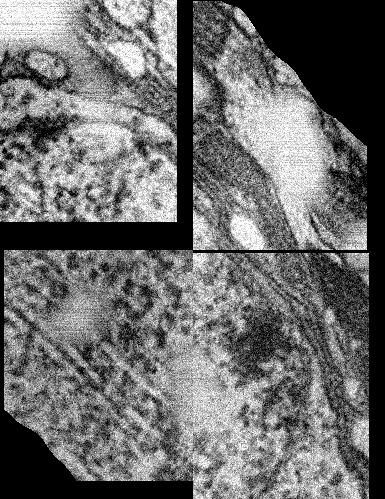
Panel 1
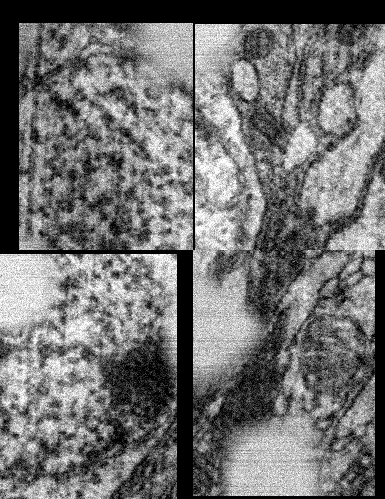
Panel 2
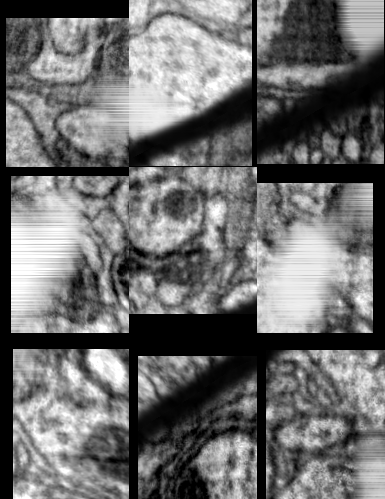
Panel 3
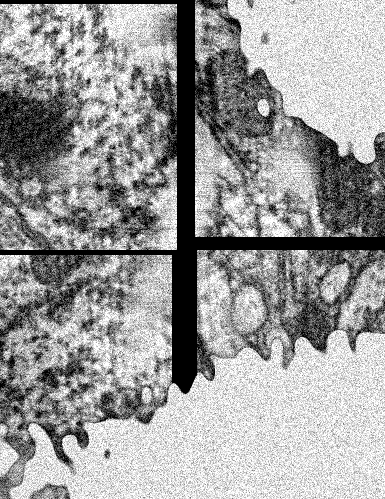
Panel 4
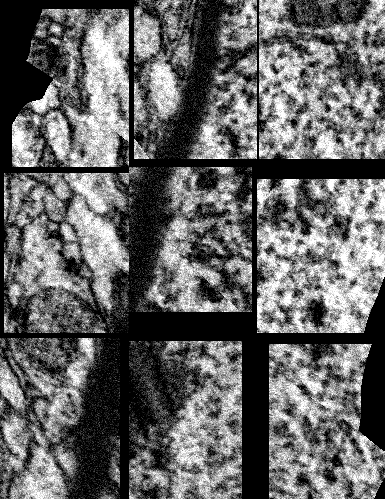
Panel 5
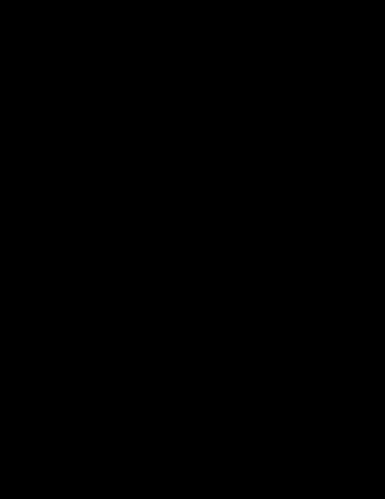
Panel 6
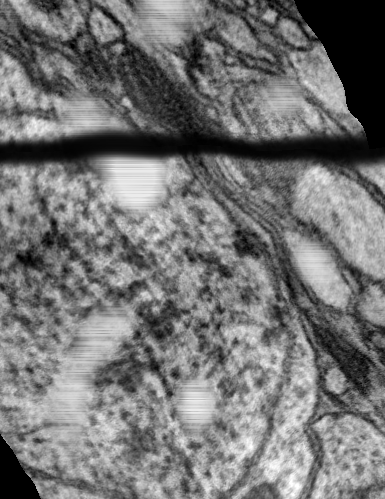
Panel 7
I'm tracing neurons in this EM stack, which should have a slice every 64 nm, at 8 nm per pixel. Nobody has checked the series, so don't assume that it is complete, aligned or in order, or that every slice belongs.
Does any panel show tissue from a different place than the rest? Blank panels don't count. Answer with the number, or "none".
3

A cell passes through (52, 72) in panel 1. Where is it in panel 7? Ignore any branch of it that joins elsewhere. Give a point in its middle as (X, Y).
(335, 380)

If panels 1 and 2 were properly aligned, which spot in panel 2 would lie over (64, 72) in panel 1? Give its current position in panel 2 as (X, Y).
(249, 100)

